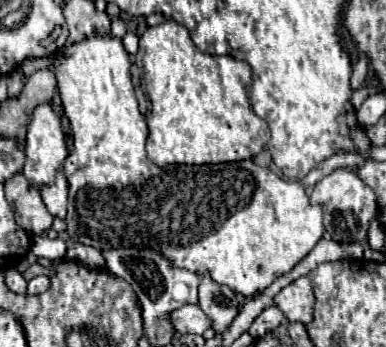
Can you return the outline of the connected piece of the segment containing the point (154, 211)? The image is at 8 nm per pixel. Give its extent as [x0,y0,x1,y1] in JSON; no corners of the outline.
[20,35,324,297]

